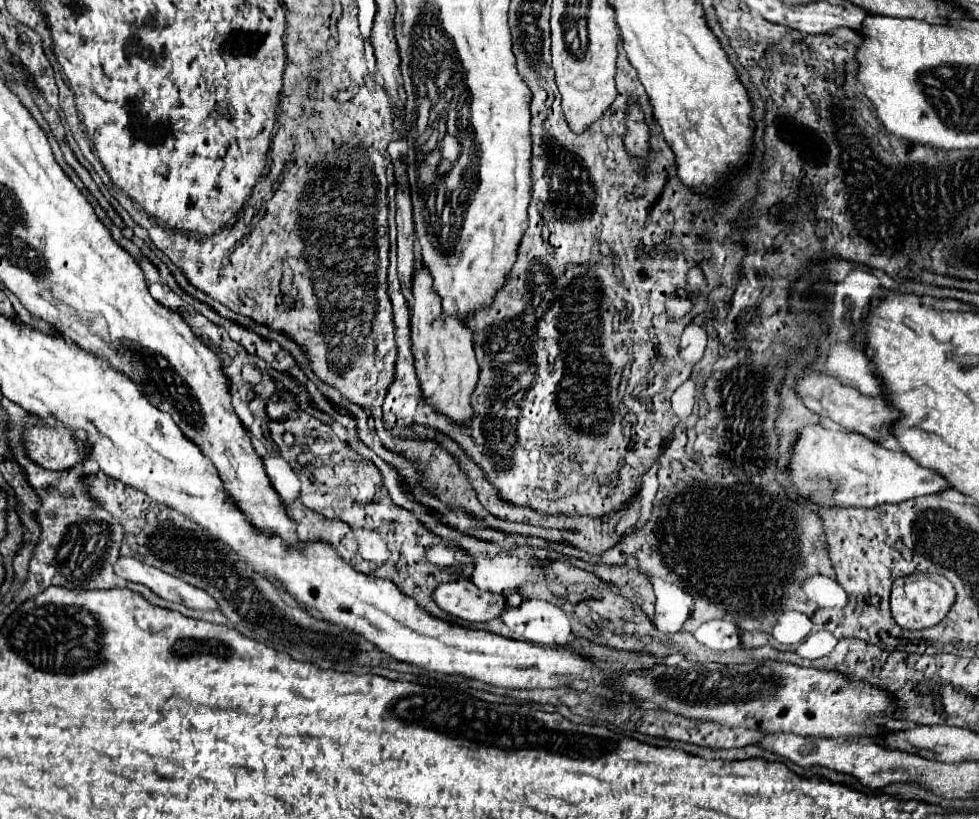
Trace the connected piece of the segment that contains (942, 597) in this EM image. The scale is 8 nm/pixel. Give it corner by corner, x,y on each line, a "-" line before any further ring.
917,572
895,580
891,592
891,612
895,622
905,630
923,630
939,624
955,604
955,588
941,574

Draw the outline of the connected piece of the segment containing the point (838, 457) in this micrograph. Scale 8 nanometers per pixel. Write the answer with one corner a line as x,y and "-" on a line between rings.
805,426
801,436
795,442
795,456
791,462
791,482
795,484
797,492
801,496
807,496
811,502
819,504
819,506
859,506
859,508
873,508
885,502
905,502
911,498
919,498
919,496
929,496
929,494
939,494
947,488
951,488
951,484
935,470
931,468
923,468
919,466
909,454
905,452
893,452
883,448
881,444
863,438
855,432
849,434
841,434
835,430
829,430
825,426

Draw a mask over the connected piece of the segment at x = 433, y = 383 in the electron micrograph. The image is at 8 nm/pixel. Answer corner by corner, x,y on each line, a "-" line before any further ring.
421,268
413,276
413,308
411,308
411,342
415,370
421,386
423,400
439,414
451,418
461,426
469,426
473,418
471,394
479,382
479,368
471,344
471,330
459,318
441,320
439,296
433,294
433,280
427,268

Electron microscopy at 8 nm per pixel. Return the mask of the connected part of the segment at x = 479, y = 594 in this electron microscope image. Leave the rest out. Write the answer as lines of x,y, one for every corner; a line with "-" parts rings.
453,580
437,586
431,600
447,614
467,622
487,622
503,612
505,596
479,590
471,580

